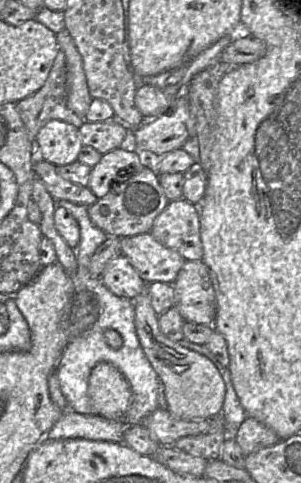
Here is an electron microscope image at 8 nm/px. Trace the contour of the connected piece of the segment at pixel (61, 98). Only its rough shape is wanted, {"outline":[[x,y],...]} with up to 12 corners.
{"outline":[[60,49],[44,85],[16,103],[32,140],[50,120],[76,128]]}

